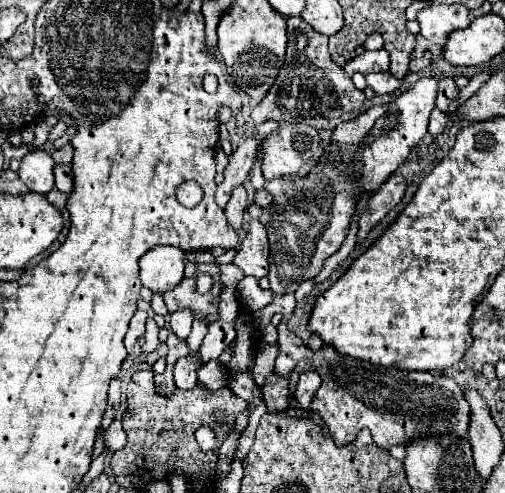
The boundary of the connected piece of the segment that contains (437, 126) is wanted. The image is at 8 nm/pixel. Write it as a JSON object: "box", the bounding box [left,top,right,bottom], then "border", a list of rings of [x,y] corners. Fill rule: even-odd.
{"box":[428,109,448,137],"border":[[[434,109],[434,113],[430,115],[428,133],[430,133],[432,137],[440,135],[440,133],[446,129],[446,123],[448,123],[448,115],[446,115],[446,113],[442,113],[442,111],[438,111],[438,109]]]}

